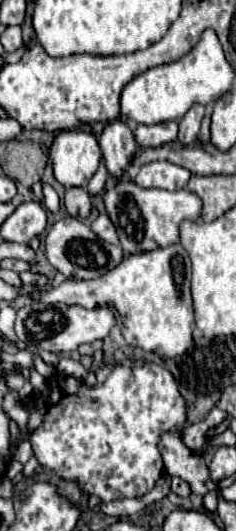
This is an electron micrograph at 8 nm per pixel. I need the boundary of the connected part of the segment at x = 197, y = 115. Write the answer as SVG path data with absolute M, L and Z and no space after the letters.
M196 103L190 107L190 111L180 119L180 133L178 133L178 139L180 143L192 143L192 139L196 139L198 131L200 131L200 123L202 123L202 117L204 117L204 111L206 107Z

